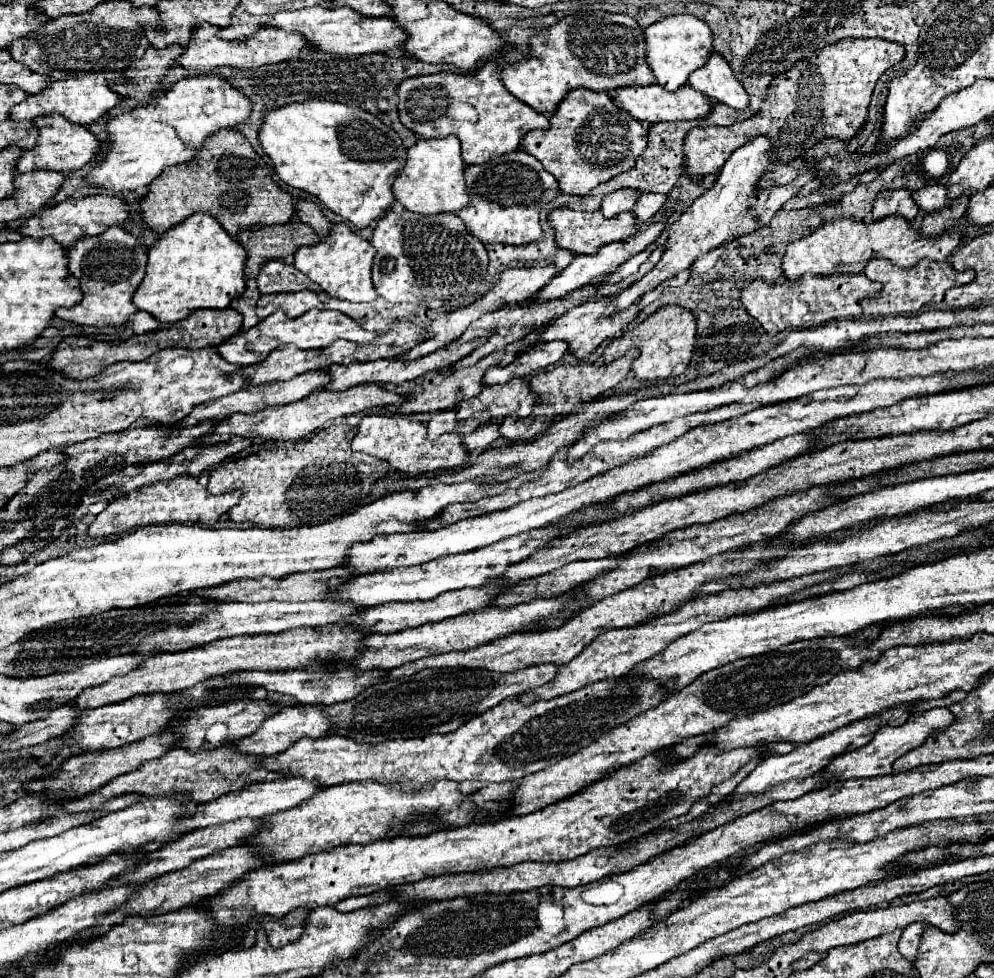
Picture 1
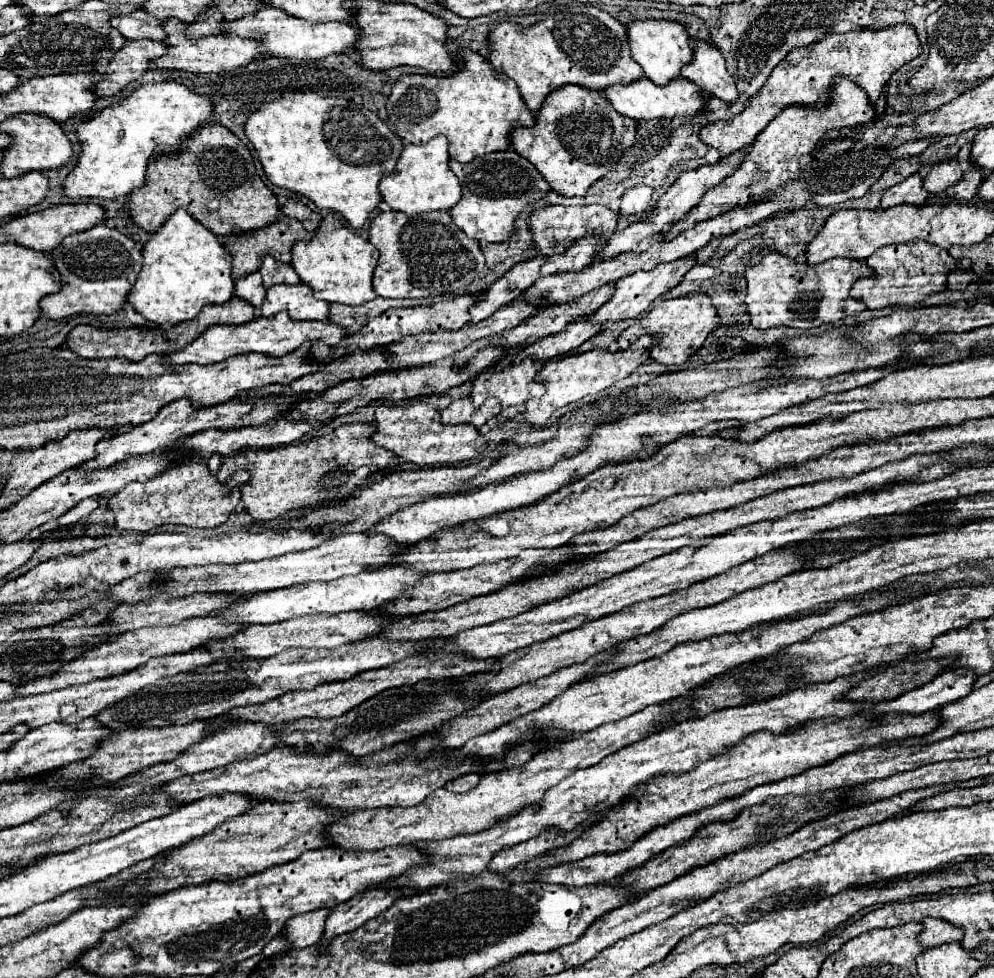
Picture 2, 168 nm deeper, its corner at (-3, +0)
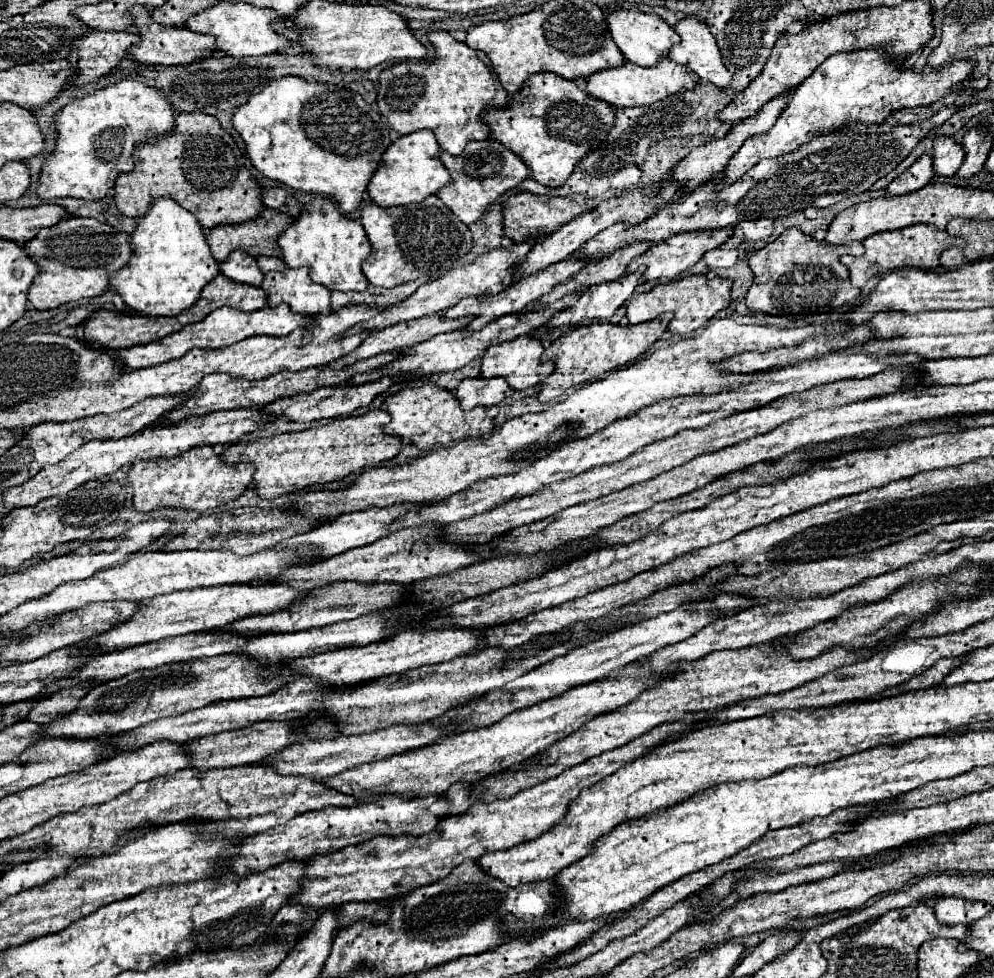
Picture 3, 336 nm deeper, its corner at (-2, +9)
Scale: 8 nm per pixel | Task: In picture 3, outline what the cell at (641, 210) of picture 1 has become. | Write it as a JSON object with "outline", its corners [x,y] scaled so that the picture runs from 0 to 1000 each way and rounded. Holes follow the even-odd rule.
{"outline":[[[627,171],[625,175],[621,175],[615,183],[615,191],[623,193],[623,195],[635,195],[643,189],[645,185],[645,173],[641,171]]]}

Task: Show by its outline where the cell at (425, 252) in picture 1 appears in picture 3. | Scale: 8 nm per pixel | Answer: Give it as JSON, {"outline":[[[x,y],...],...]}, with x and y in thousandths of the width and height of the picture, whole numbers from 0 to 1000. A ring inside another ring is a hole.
{"outline":[[[434,199],[426,208],[413,208],[409,212],[387,212],[385,214],[385,212],[373,208],[363,214],[363,230],[367,232],[367,238],[375,251],[375,259],[365,269],[365,279],[367,279],[369,287],[379,293],[405,291],[411,287],[420,287],[424,283],[430,283],[432,287],[436,287],[442,281],[448,281],[452,275],[458,275],[460,271],[464,271],[466,267],[462,267],[462,265],[472,261],[476,255],[476,244],[474,244],[472,232],[466,230],[440,199]]]}

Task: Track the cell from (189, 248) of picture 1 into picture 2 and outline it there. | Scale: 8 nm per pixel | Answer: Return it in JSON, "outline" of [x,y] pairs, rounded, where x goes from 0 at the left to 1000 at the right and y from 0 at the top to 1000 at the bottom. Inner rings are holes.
{"outline":[[[183,213],[157,235],[143,254],[145,270],[137,290],[129,299],[129,309],[147,327],[169,335],[185,327],[193,327],[205,313],[223,311],[235,303],[235,286],[231,280],[231,260],[219,241],[207,235]]]}

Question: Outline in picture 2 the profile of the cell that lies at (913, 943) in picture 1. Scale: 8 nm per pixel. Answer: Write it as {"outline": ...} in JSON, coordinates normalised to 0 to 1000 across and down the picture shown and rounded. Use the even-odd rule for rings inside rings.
{"outline":[[[932,939],[930,943],[930,951],[926,955],[928,967],[930,969],[938,969],[938,967],[946,967],[952,963],[968,963],[970,959],[970,951],[948,941],[948,939]]]}

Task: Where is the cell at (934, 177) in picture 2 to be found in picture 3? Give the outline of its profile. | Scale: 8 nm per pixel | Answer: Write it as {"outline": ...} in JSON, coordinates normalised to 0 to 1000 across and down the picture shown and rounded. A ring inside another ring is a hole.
{"outline":[[[941,140],[939,144],[939,175],[947,181],[957,181],[967,171],[971,152],[959,140]]]}

